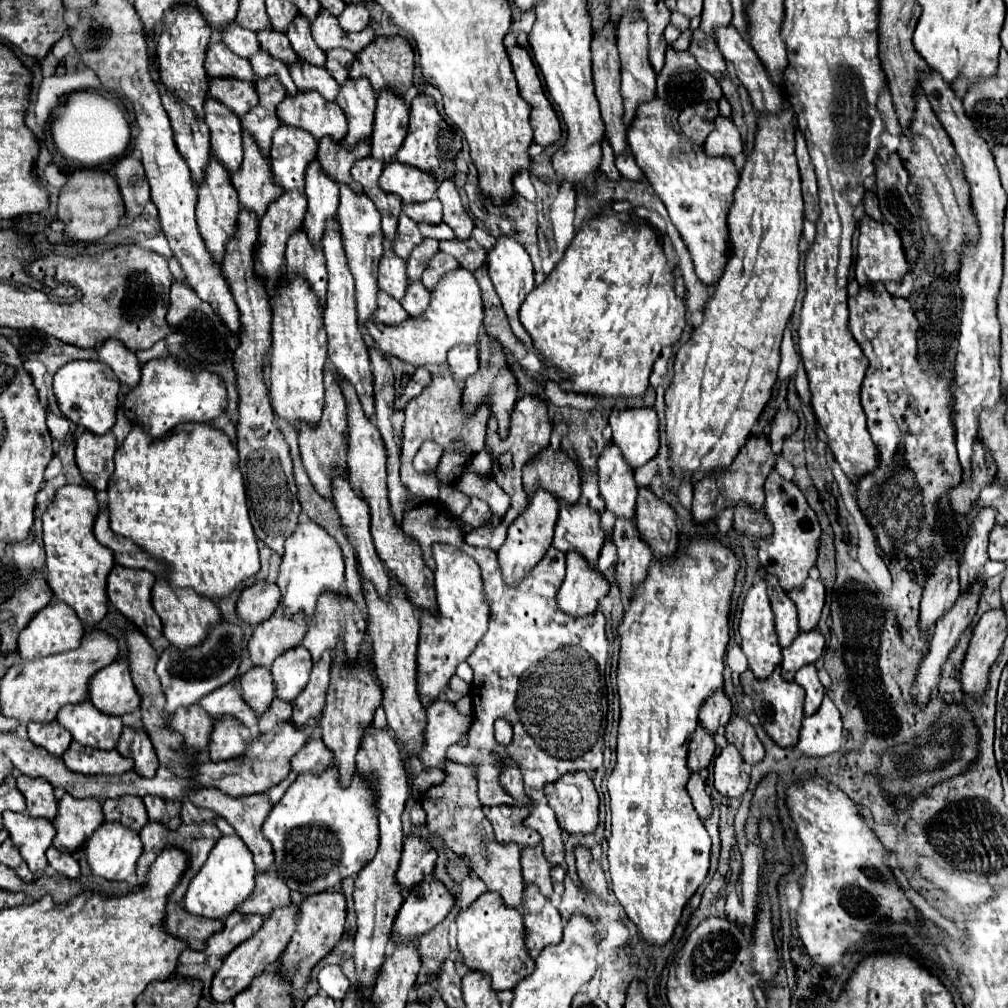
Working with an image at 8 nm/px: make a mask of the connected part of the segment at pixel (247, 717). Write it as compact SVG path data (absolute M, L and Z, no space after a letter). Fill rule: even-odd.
M233 684L221 686L219 690L213 690L205 698L197 702L213 720L221 720L223 716L237 718L243 726L247 726L251 732L257 732L257 716L255 712L243 702L239 690Z

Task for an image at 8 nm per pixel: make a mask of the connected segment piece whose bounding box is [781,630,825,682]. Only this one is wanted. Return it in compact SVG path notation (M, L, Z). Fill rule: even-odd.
M811 630L811 632L801 632L793 644L789 648L783 648L783 662L781 662L781 674L785 680L793 680L795 672L805 666L805 664L813 664L821 658L825 648L825 638L819 630Z

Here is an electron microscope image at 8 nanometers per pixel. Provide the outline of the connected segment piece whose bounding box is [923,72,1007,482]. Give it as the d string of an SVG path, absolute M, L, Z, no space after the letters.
M933 72L931 76L923 76L923 90L929 98L933 112L951 142L955 144L957 156L963 162L965 178L971 192L971 208L975 220L979 224L979 240L973 246L967 246L961 254L959 266L959 286L963 292L963 316L959 330L959 354L955 362L955 430L957 430L957 450L959 462L963 468L963 480L971 480L971 454L975 440L979 438L979 414L981 410L995 410L1001 400L1001 362L999 362L999 320L995 312L995 302L1001 288L1003 278L1003 222L1007 196L999 180L997 166L993 162L993 154L989 152L987 142L977 134L971 120L965 116L963 104L955 98L951 86L943 82L943 78Z

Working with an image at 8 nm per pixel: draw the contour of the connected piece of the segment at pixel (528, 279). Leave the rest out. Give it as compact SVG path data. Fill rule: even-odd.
M501 234L495 242L495 246L487 252L487 266L489 266L489 276L493 280L493 286L501 298L501 304L503 304L503 310L509 318L509 324L515 332L515 336L527 346L527 350L535 352L533 344L531 344L531 338L529 334L525 332L525 328L521 326L519 322L519 308L521 308L521 302L525 300L525 296L535 288L535 274L533 274L533 264L531 264L531 258L527 254L527 250L523 250L523 246L519 246L519 242L515 242L515 238L507 238L507 234Z

